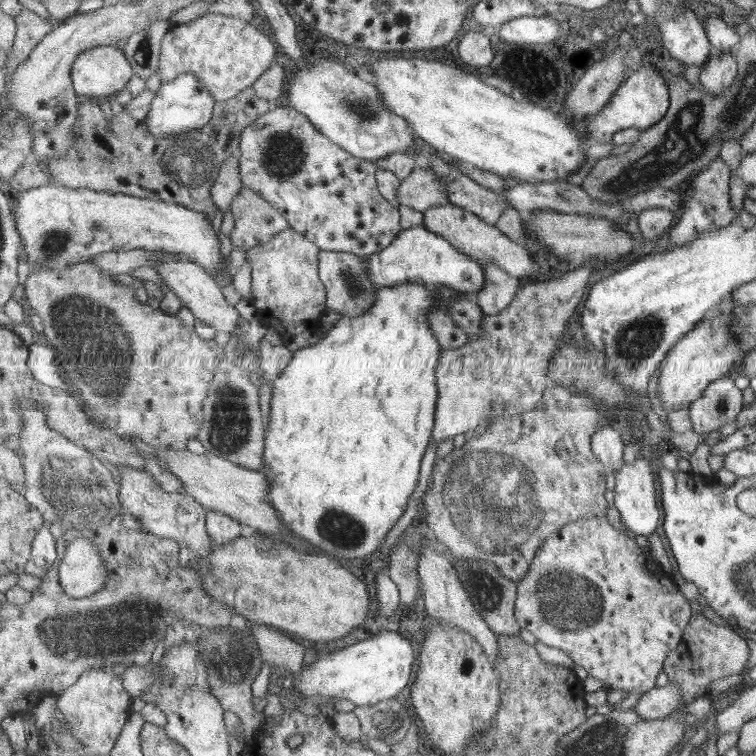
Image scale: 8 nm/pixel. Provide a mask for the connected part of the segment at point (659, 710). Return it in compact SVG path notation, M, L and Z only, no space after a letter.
M667 683L661 687L651 687L638 698L635 711L641 719L653 720L678 710L681 705L681 687L677 683Z

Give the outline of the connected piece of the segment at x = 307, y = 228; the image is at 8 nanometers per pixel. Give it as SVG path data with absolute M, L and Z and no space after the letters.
M271 107L269 112L259 115L259 118L255 120L250 126L247 126L241 134L240 141L241 155L241 178L243 178L244 186L255 190L257 194L261 194L267 202L271 202L283 216L290 223L290 228L295 229L308 238L311 242L314 242L319 246L321 251L333 251L333 252L346 252L353 253L362 256L366 259L367 256L371 254L377 254L381 250L385 250L398 234L402 232L402 215L400 214L400 209L396 207L393 203L389 202L385 195L379 190L377 170L379 166L375 164L374 161L368 161L367 159L357 158L352 155L350 151L345 150L341 145L331 141L325 134L315 127L315 124L311 122L311 119L307 118L305 113L300 113L299 110L291 107Z

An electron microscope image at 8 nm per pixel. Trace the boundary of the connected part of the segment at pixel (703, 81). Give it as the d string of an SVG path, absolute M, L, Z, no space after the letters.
M732 52L708 56L700 66L698 76L700 84L708 94L719 95L725 87L729 87L731 81L735 80L736 60Z

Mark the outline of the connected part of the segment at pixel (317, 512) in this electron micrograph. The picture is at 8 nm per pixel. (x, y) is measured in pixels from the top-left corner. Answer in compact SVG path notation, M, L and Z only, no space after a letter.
M395 285L379 287L377 302L371 310L363 316L355 318L341 317L334 326L324 334L324 338L315 344L302 347L293 354L291 362L279 374L272 384L271 425L266 431L265 453L263 453L263 474L270 482L268 498L271 505L277 510L284 528L294 535L308 541L311 545L321 548L334 558L365 558L371 556L382 547L387 534L399 522L399 518L407 512L409 498L417 490L421 462L427 450L429 440L436 423L437 401L439 401L439 384L437 378L437 365L441 361L439 340L435 338L429 320L425 314L433 307L437 308L439 300L434 291L429 291L427 285Z

